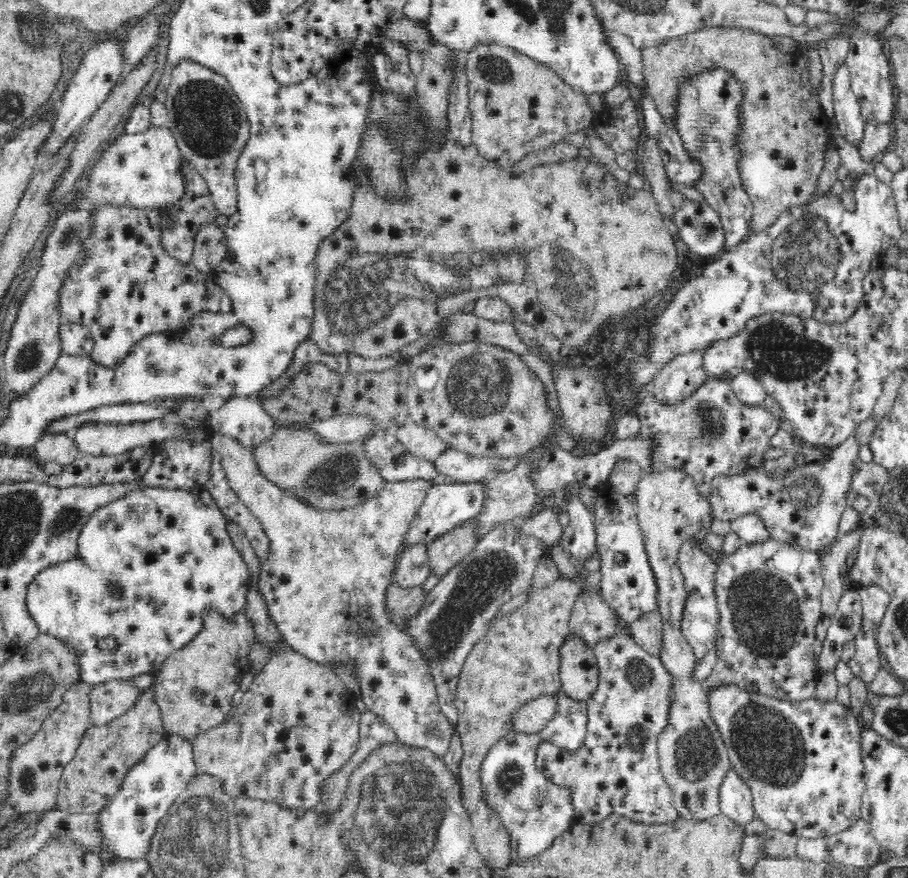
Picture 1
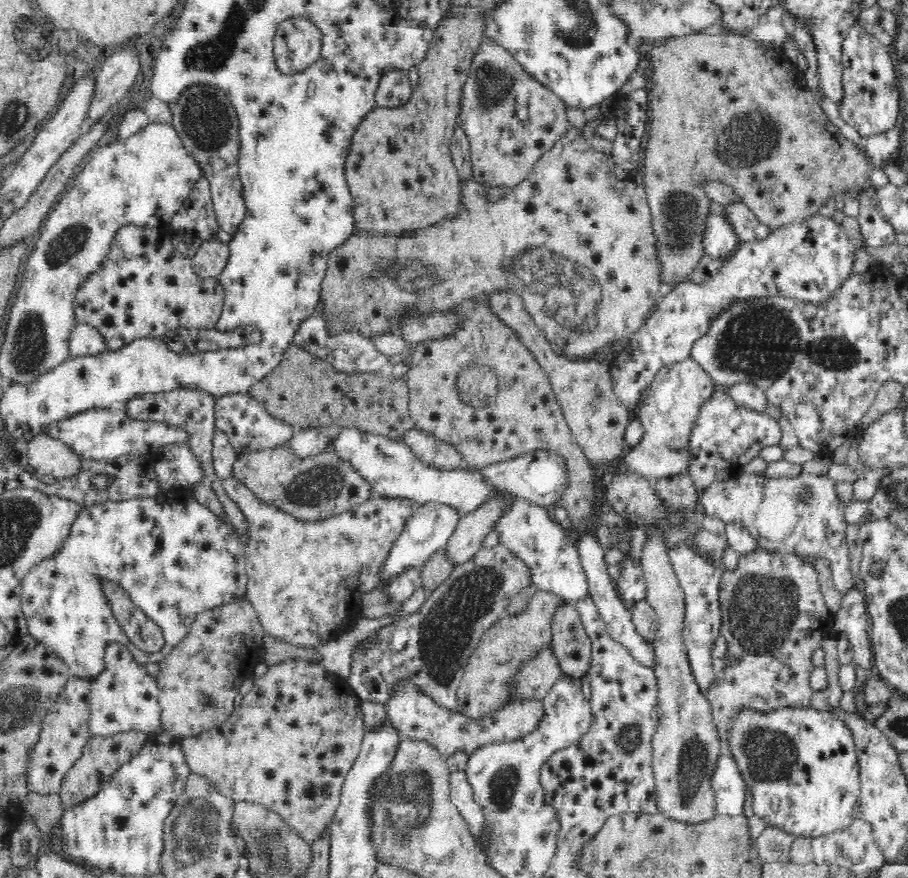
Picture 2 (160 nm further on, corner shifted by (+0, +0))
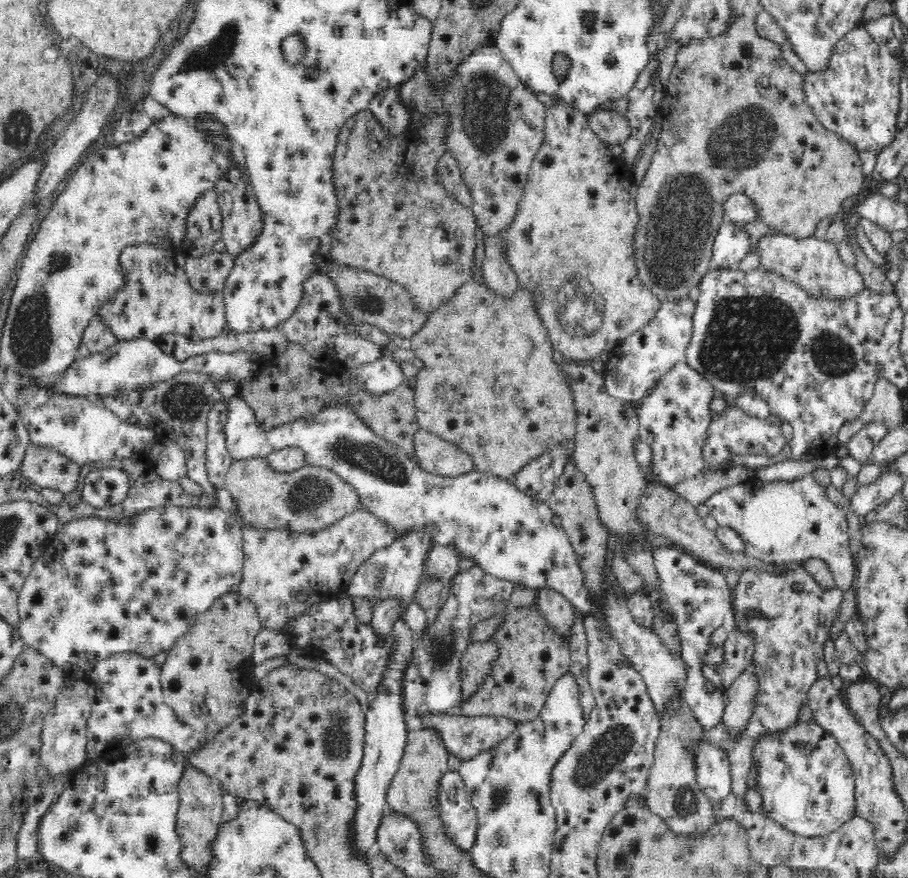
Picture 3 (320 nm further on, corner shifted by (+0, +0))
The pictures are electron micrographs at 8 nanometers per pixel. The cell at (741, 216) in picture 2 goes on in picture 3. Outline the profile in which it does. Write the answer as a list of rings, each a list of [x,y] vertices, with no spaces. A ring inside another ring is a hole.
[[[784,233],[764,234],[752,243],[752,250],[760,255],[761,269],[770,274],[782,274],[785,278],[800,283],[810,295],[849,297],[864,286],[864,279],[855,267],[846,266],[841,261],[836,245],[814,236],[798,239]]]

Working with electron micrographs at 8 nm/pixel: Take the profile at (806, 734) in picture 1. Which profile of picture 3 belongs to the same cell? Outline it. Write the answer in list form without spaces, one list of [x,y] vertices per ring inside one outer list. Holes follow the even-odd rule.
[[[795,720],[785,729],[760,733],[749,759],[762,799],[761,813],[796,836],[826,836],[856,816],[855,772],[848,755],[832,732],[815,720]]]

